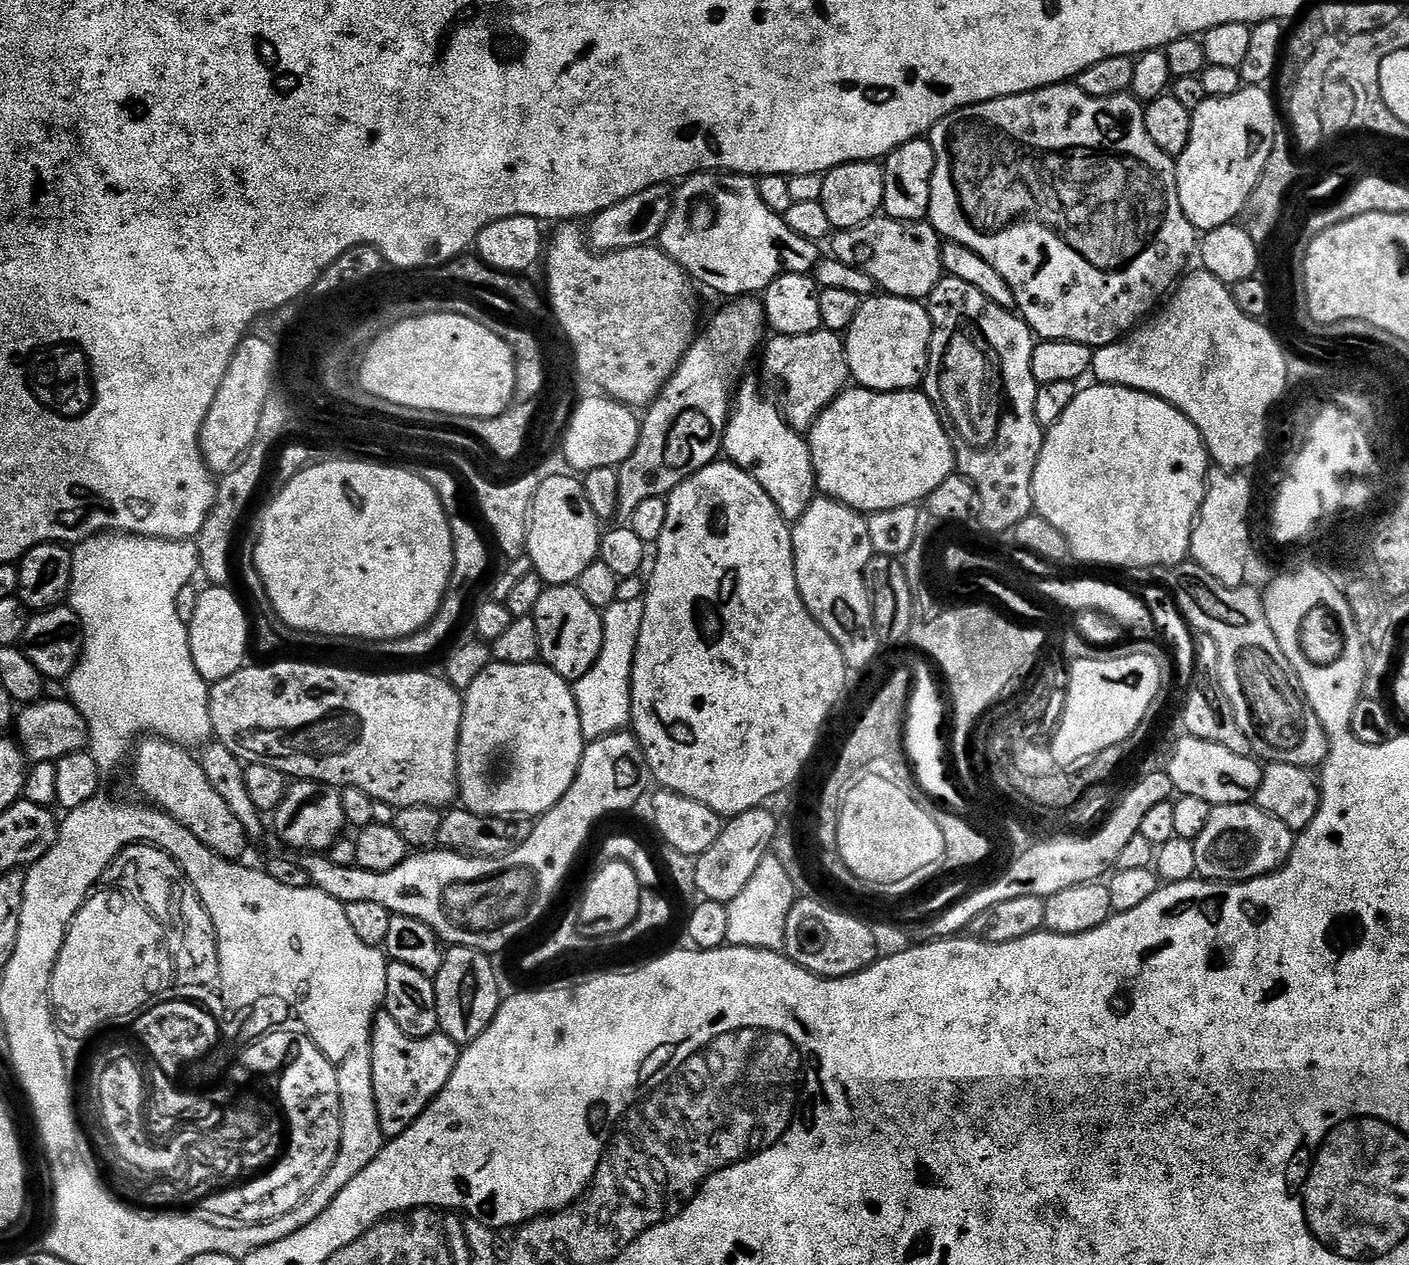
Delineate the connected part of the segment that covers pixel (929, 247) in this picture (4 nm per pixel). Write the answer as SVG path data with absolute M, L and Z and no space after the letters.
M877 218L867 220L857 228L846 228L837 231L831 237L831 255L837 260L846 262L846 266L854 266L854 270L862 270L866 278L873 280L881 293L889 296L901 296L907 300L923 301L938 286L938 282L945 275L942 266L942 238L932 229L928 222L909 222L906 220L890 220Z

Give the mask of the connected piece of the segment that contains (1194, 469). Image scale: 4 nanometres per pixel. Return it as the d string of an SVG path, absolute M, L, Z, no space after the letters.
M1093 383L1091 387L1081 387L1074 402L1066 406L1066 414L1062 414L1062 418L1058 418L1058 422L1054 422L1054 426L1045 431L1044 445L1038 454L1038 466L1034 470L1032 483L1032 507L1035 515L1046 518L1046 522L1050 522L1050 526L1054 526L1054 530L1058 530L1062 538L1066 538L1073 561L1076 559L1084 564L1101 564L1104 568L1156 568L1155 570L1167 570L1176 564L1185 563L1192 551L1192 528L1196 525L1208 489L1210 457L1202 434L1198 434L1194 422L1190 422L1186 414L1156 396L1133 388L1123 388L1120 384Z

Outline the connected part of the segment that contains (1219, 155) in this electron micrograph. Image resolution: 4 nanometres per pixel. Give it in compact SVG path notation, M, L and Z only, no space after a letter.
M1241 86L1238 94L1230 94L1230 98L1204 100L1202 106L1192 113L1190 142L1186 142L1186 150L1175 157L1176 189L1182 214L1186 214L1186 218L1201 233L1233 223L1243 213L1254 186L1258 186L1266 170L1270 150L1274 150L1274 138L1278 135L1276 104L1268 90L1264 86Z

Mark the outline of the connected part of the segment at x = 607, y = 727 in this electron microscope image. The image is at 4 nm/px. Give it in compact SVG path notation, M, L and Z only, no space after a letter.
M643 599L634 602L615 600L609 608L603 609L604 629L602 650L598 662L574 682L578 718L582 722L585 741L591 742L609 736L611 732L625 731L632 722L632 666L638 644L638 634L644 613Z

